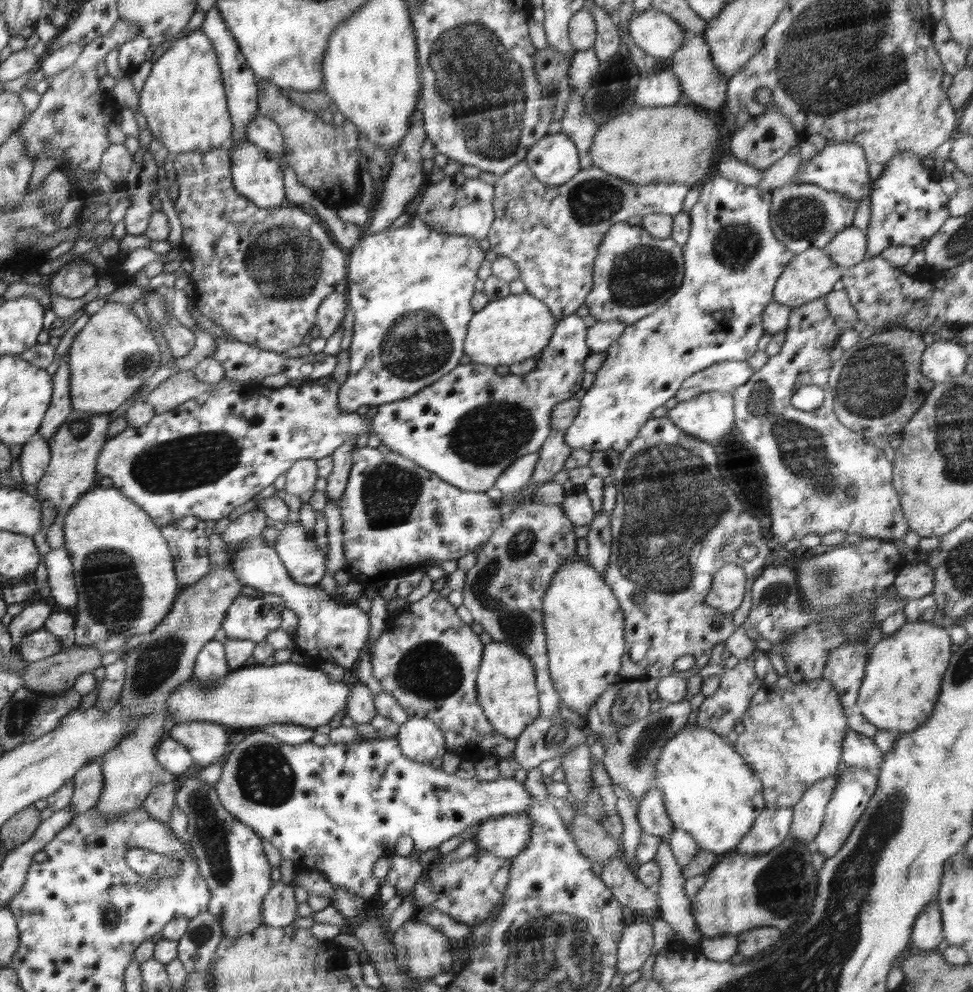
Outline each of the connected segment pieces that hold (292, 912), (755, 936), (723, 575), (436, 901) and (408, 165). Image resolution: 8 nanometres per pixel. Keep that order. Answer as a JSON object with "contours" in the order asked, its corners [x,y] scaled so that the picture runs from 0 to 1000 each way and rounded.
{"contours":[[[[287,888],[270,907],[271,931],[282,935],[298,933],[305,926],[304,895]]],[[[783,933],[757,941],[757,960],[761,960],[765,967],[774,966],[777,962],[783,962],[787,956],[792,956],[795,950],[802,948],[804,942],[805,939],[795,933]]],[[[747,569],[734,580],[724,607],[742,619],[754,617],[769,599],[769,592],[766,575],[756,569]]],[[[489,856],[488,860],[473,869],[459,871],[454,867],[455,865],[452,865],[450,869],[438,874],[436,881],[423,894],[425,923],[431,915],[443,913],[480,932],[489,933],[499,929],[519,902],[524,886],[525,866]]],[[[429,107],[423,115],[423,121],[421,121],[421,133],[415,141],[411,144],[411,147],[403,152],[401,159],[403,162],[403,170],[400,172],[399,177],[394,182],[395,192],[393,192],[393,200],[391,200],[391,206],[388,210],[382,211],[380,217],[379,228],[377,232],[373,234],[373,237],[379,237],[380,235],[386,236],[393,232],[397,232],[417,210],[417,206],[421,204],[428,198],[428,195],[432,192],[432,188],[440,181],[440,177],[434,171],[435,163],[434,157],[432,157],[432,148],[436,146],[439,136],[436,129],[434,129],[434,117],[430,113]]]]}

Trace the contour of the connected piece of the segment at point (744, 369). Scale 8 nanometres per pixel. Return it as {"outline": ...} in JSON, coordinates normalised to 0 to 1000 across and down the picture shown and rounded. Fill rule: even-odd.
{"outline":[[[746,363],[732,367],[708,379],[695,394],[693,401],[698,405],[711,403],[719,397],[738,394],[753,398],[775,377],[768,364]]]}

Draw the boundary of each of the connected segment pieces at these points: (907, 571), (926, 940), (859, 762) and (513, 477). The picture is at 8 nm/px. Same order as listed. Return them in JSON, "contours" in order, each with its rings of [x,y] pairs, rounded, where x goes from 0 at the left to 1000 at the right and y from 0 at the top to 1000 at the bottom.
{"contours":[[[[949,567],[931,569],[921,580],[918,591],[928,605],[946,603],[959,598],[960,574]]],[[[955,909],[941,924],[936,940],[937,952],[946,959],[958,959],[970,948],[965,909]]],[[[878,737],[869,738],[864,758],[865,768],[869,772],[902,776],[909,765],[908,761],[898,746]]],[[[545,457],[532,462],[532,464],[528,465],[528,468],[525,468],[516,476],[507,491],[515,494],[519,501],[541,492],[553,463],[554,460],[552,457]]]]}

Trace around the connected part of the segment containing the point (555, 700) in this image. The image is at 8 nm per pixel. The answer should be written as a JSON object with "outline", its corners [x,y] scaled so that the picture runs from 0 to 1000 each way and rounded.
{"outline":[[[541,508],[541,510],[536,509],[528,513],[515,524],[514,530],[508,534],[502,546],[489,555],[489,569],[480,575],[478,590],[475,594],[477,601],[475,610],[483,616],[487,627],[493,629],[508,647],[520,647],[534,654],[547,667],[551,692],[554,696],[554,722],[559,724],[570,724],[576,721],[573,714],[577,704],[569,694],[564,677],[557,605],[565,584],[572,578],[577,569],[593,558],[592,544],[594,542],[590,539],[590,531],[591,528],[586,526],[576,508]]]}

